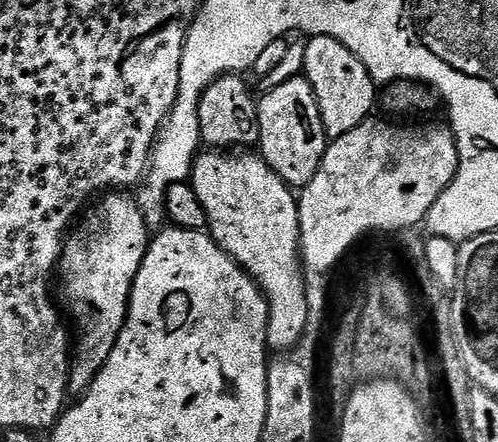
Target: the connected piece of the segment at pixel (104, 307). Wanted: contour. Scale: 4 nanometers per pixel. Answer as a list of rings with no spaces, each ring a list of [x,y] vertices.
[[[105,194],[99,200],[101,203],[92,212],[89,210],[79,220],[75,230],[65,238],[64,252],[60,254],[58,264],[60,295],[64,298],[65,305],[72,310],[73,324],[71,323],[71,326],[74,331],[74,326],[76,326],[76,331],[80,334],[77,339],[76,336],[74,339],[74,354],[70,359],[70,370],[68,373],[68,389],[76,397],[83,395],[88,390],[89,385],[98,377],[98,373],[106,365],[106,361],[122,333],[124,322],[128,316],[128,302],[132,296],[132,282],[134,277],[138,277],[138,269],[142,265],[144,254],[148,252],[148,244],[150,242],[148,223],[144,220],[144,215],[140,212],[139,205],[128,195],[131,194]]]

